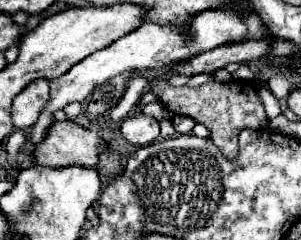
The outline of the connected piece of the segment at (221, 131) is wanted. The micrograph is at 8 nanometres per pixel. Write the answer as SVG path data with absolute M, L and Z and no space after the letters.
M166 80L158 82L152 88L154 94L158 94L158 98L162 100L164 108L172 114L180 114L180 116L190 116L192 120L204 124L210 132L212 132L212 140L214 144L222 150L222 154L226 158L236 158L236 146L238 146L238 134L244 128L260 128L260 120L266 118L262 102L258 100L256 88L254 94L250 94L252 90L244 88L242 82L228 82L228 84L202 84L200 88L172 88Z

